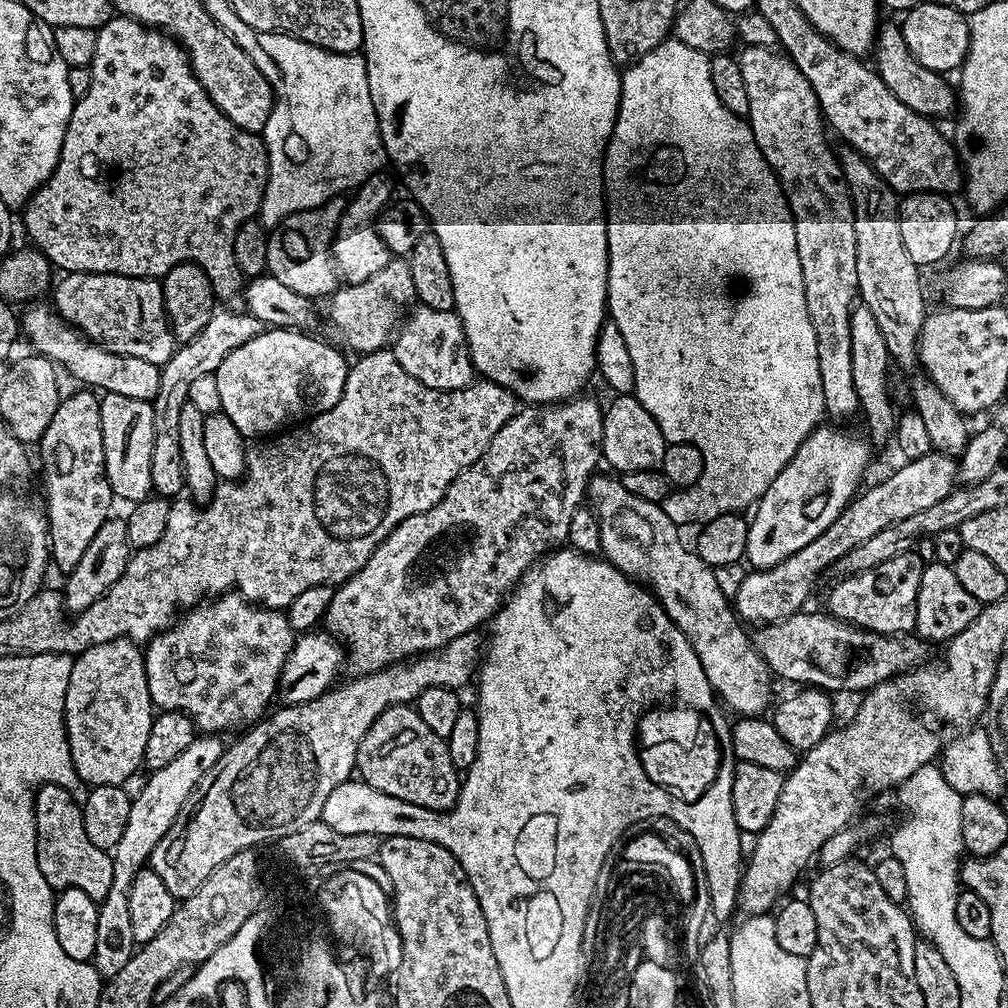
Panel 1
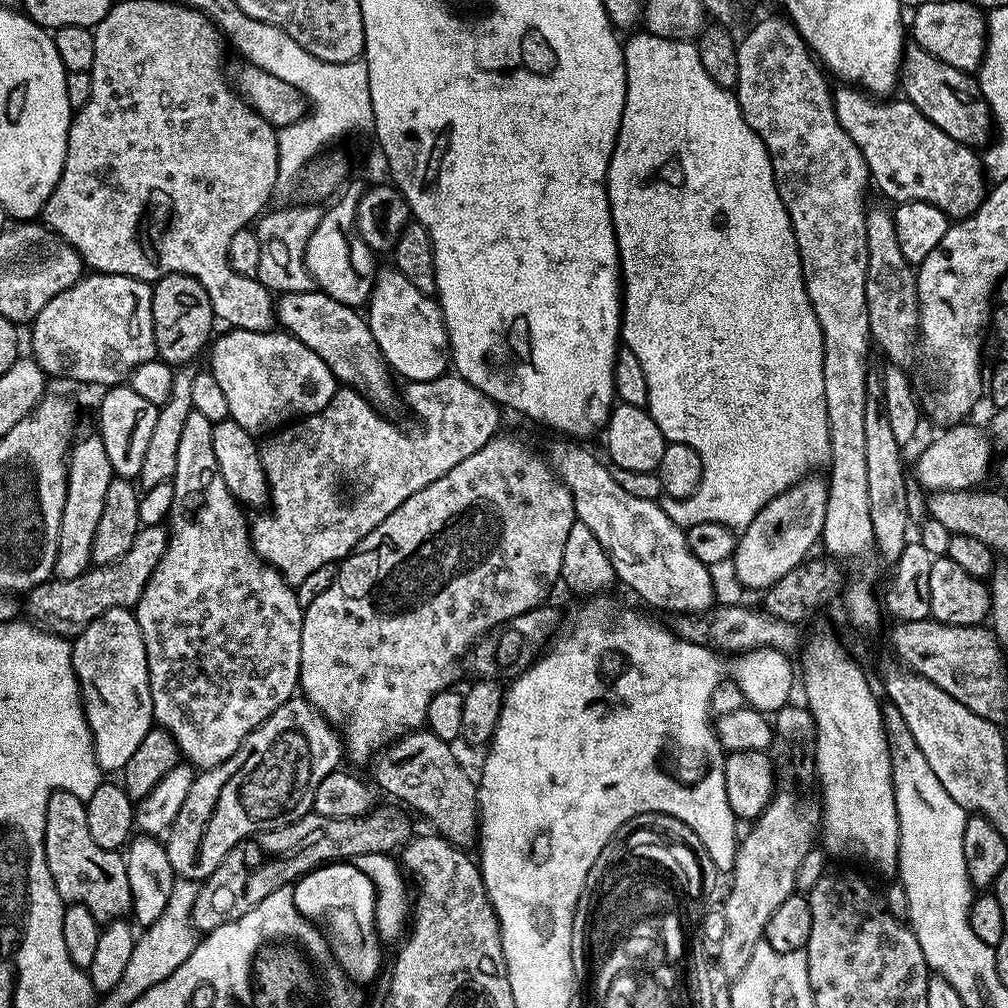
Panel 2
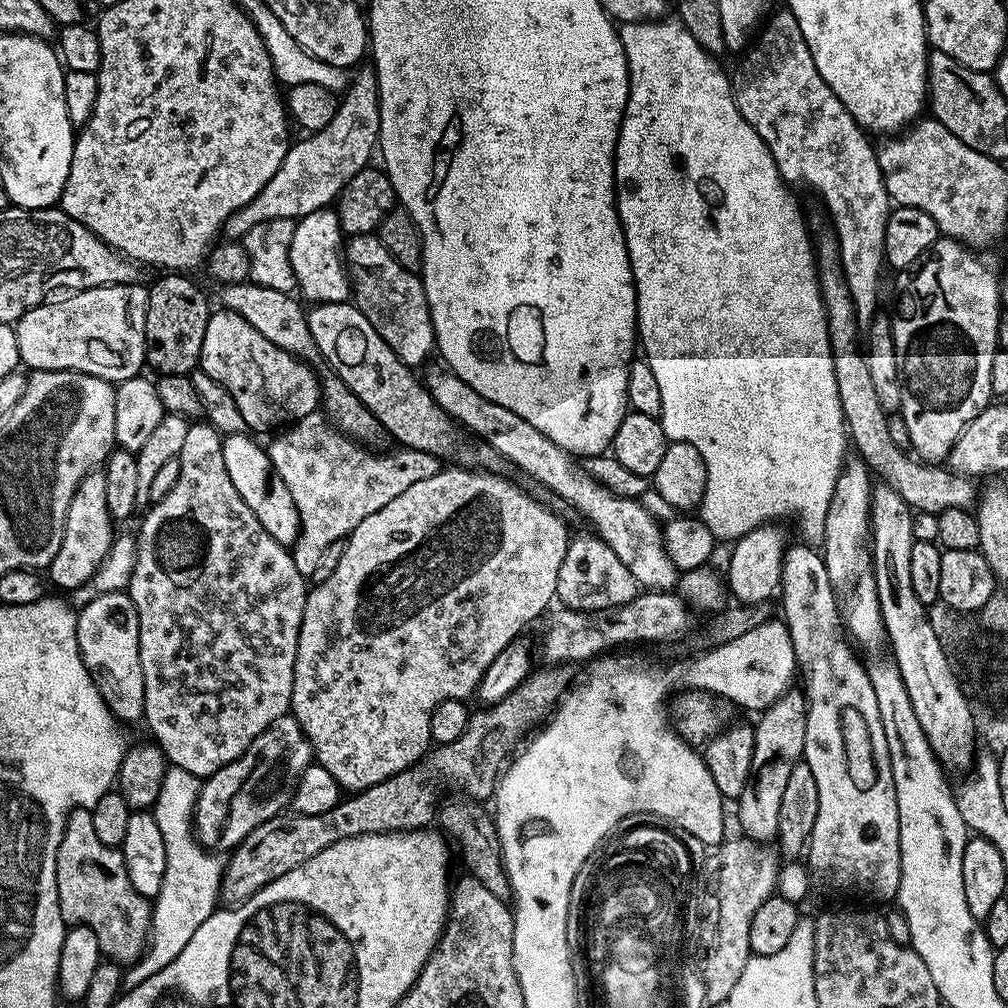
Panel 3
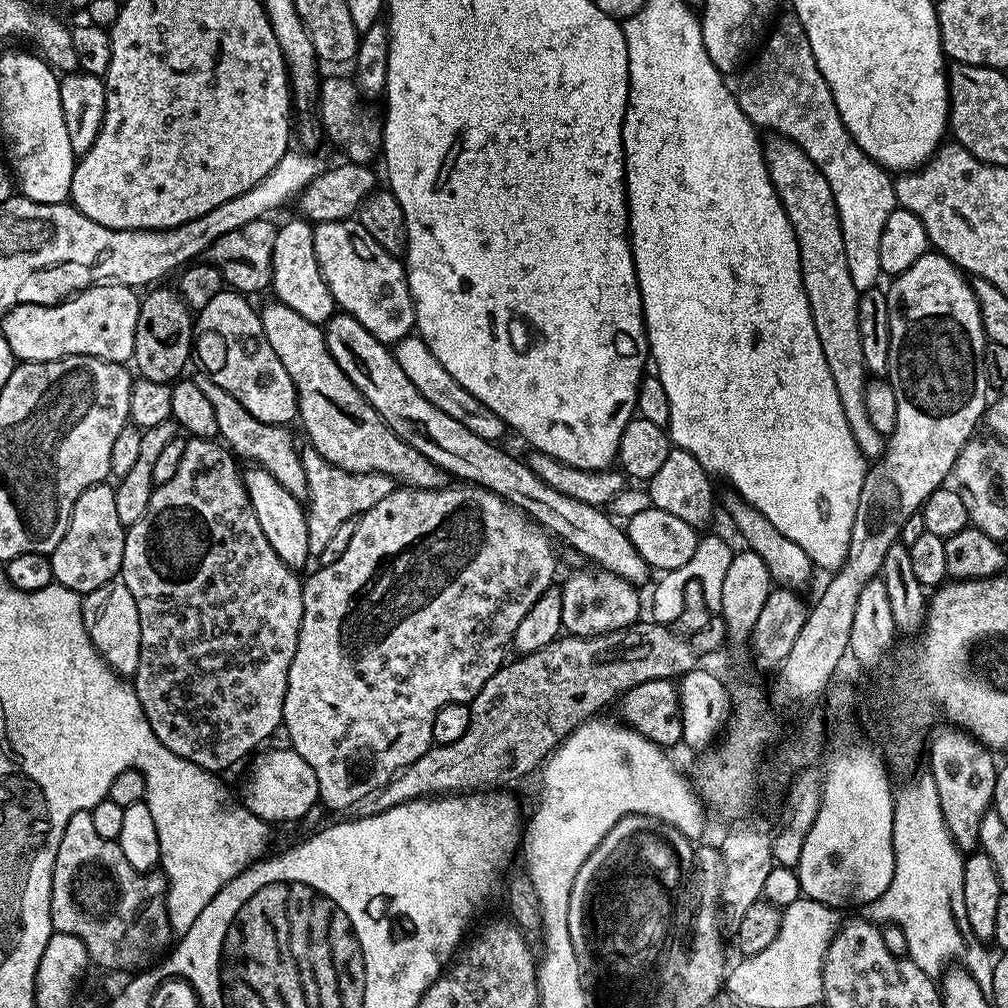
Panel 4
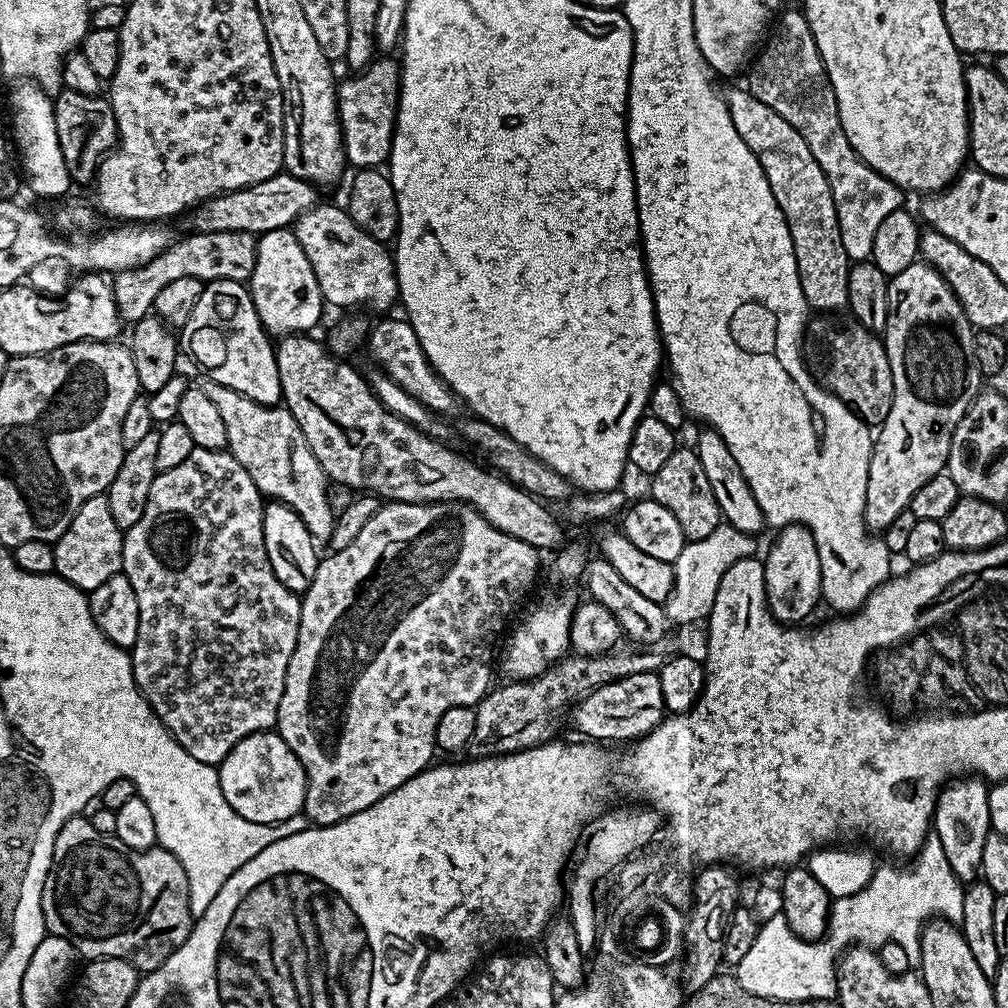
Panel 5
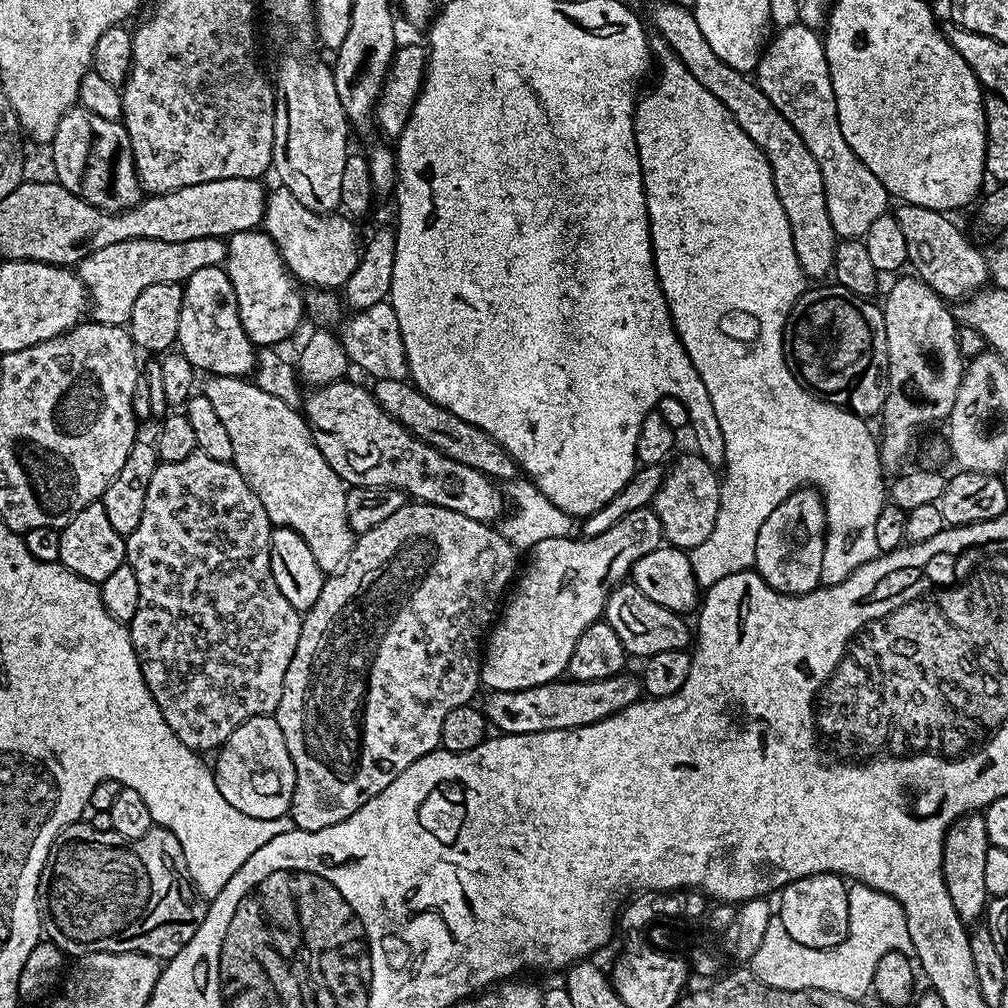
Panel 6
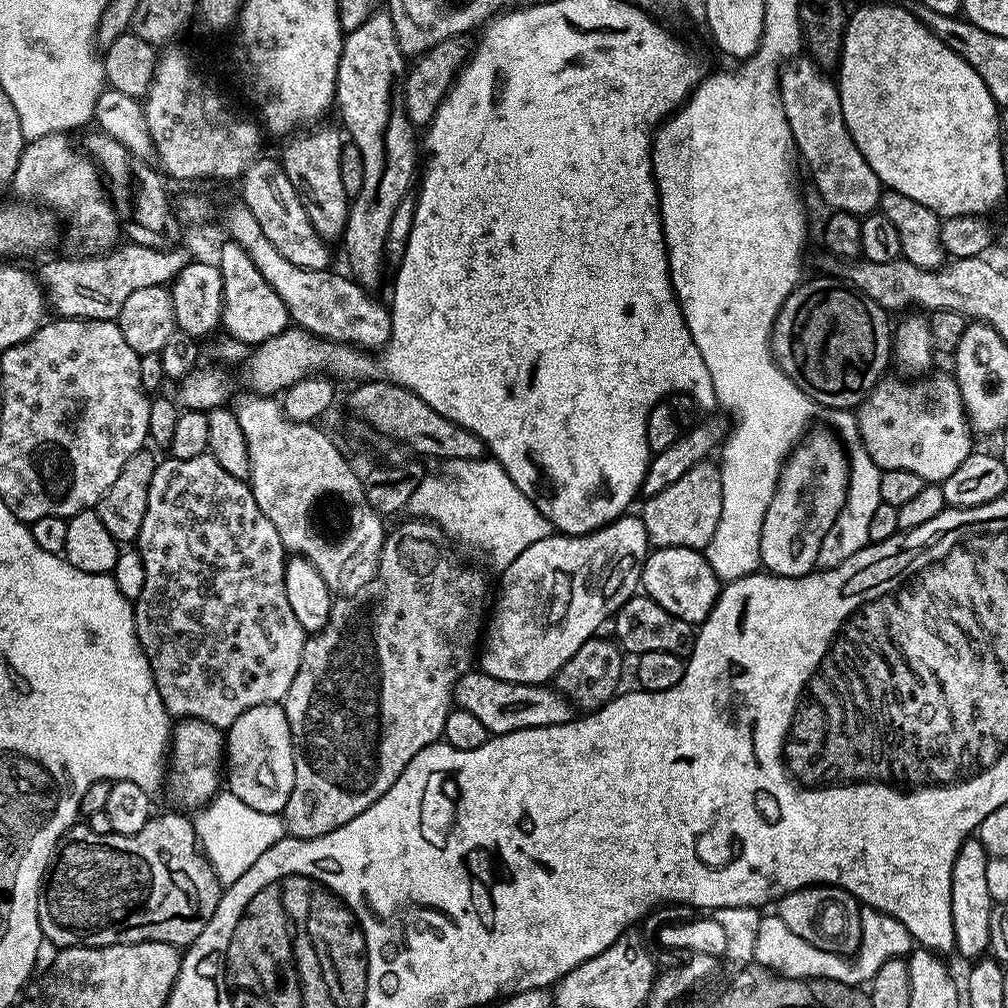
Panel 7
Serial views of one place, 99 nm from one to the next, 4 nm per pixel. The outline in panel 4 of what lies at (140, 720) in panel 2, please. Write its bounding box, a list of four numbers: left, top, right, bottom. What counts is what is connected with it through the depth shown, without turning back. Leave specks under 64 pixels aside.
[82,578,140,677]

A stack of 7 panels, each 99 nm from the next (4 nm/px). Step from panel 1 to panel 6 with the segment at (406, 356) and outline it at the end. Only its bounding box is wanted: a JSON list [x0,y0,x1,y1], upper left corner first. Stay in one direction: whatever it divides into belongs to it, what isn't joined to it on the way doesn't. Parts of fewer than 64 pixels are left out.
[263,186,361,290]

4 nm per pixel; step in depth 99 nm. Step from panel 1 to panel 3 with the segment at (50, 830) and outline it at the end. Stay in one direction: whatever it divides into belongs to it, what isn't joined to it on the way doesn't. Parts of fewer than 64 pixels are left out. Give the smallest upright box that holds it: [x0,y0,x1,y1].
[56,808,152,966]

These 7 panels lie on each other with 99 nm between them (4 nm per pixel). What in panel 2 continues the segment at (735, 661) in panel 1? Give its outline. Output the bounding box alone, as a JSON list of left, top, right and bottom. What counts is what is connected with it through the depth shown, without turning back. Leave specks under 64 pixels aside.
[546,438,713,614]

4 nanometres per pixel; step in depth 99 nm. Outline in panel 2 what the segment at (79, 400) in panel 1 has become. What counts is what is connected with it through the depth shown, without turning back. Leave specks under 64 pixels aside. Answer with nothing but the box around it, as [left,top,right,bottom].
[54,435,114,580]

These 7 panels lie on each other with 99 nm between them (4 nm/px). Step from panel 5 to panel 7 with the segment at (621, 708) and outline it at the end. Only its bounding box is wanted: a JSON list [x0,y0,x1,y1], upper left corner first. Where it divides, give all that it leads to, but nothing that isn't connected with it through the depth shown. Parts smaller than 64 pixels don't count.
[452,670,574,734]

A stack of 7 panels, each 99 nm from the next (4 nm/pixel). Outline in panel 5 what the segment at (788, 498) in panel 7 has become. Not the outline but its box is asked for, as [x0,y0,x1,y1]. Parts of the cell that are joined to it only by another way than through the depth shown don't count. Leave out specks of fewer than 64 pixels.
[763,524,822,626]

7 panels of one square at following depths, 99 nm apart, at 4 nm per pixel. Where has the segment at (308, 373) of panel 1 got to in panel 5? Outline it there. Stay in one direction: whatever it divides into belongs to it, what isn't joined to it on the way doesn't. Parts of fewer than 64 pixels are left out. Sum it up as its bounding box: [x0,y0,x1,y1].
[178,280,282,406]

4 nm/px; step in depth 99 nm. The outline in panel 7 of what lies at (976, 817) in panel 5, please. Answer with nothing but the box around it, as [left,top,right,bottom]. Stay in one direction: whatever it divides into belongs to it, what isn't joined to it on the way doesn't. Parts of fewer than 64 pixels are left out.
[950,838,994,962]

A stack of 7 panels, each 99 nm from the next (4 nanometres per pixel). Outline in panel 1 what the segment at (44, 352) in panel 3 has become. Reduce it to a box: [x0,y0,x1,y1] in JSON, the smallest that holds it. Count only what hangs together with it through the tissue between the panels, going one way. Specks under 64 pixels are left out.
[54,272,178,366]

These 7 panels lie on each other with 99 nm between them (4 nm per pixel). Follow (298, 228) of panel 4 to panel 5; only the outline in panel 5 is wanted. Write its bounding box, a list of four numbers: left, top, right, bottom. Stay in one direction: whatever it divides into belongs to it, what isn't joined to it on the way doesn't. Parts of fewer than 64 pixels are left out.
[250,227,326,334]

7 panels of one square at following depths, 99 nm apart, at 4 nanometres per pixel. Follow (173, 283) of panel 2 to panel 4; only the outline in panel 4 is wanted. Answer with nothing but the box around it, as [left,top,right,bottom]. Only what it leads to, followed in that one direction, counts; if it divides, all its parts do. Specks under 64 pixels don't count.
[132,287,195,384]

